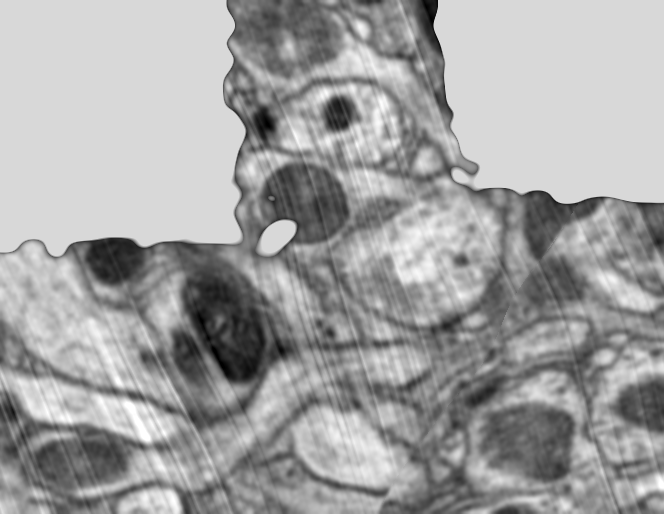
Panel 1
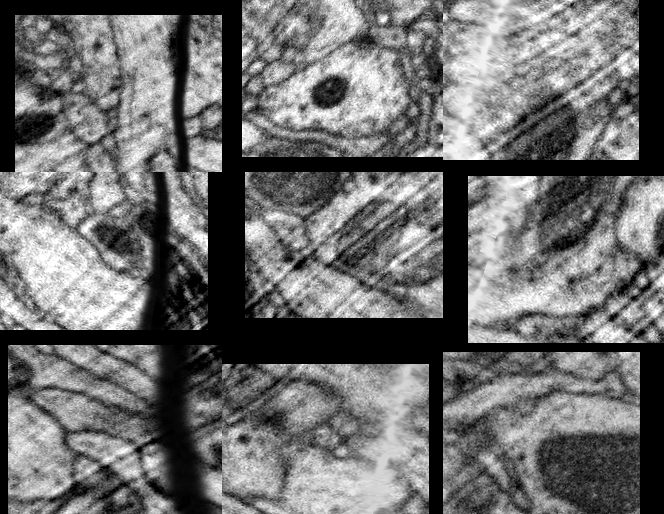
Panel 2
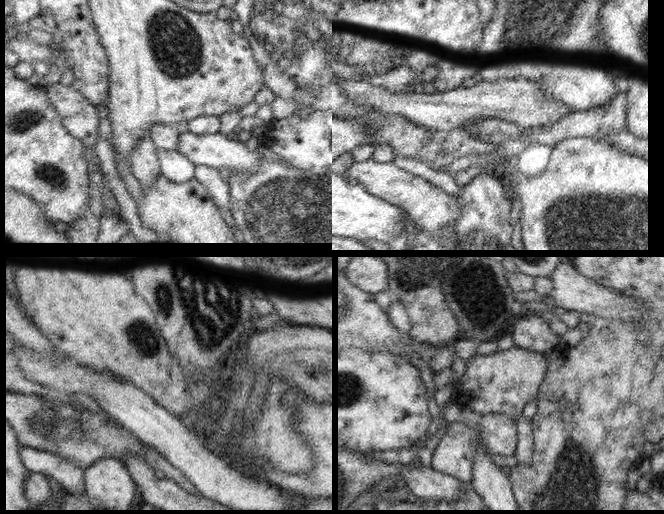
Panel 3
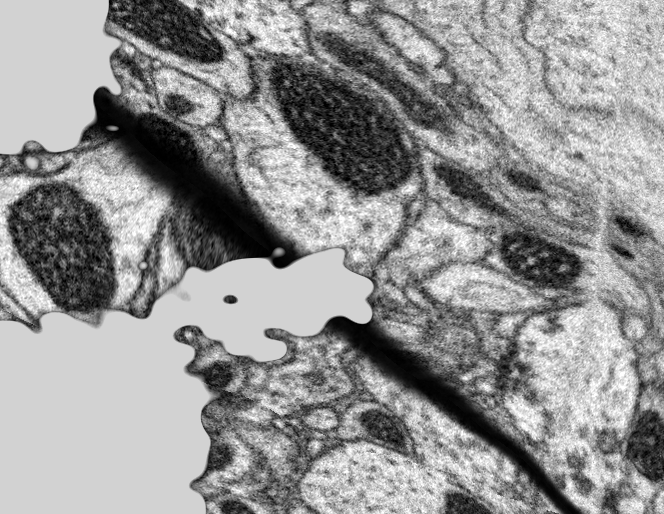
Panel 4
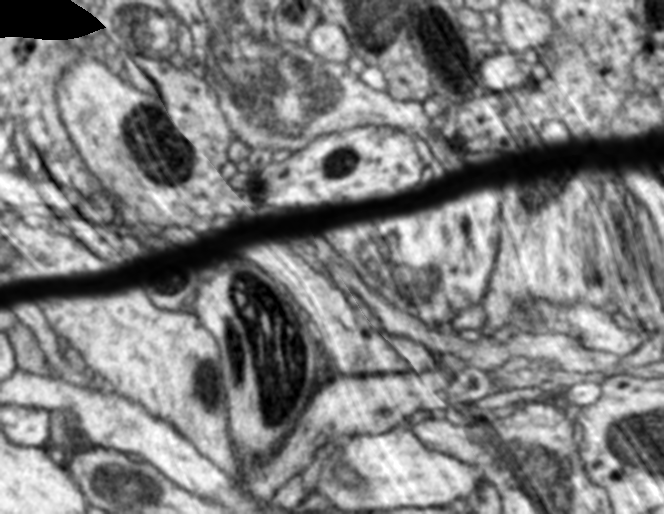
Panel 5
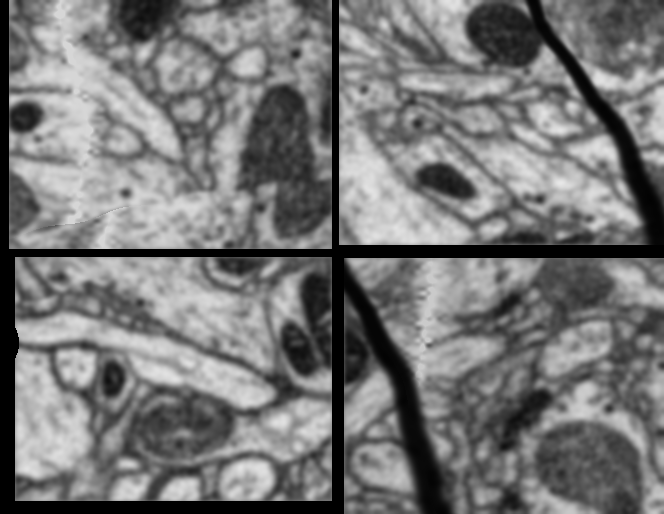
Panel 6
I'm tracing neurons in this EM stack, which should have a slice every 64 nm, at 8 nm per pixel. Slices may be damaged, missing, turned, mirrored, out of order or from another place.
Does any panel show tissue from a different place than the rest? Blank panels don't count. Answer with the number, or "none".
4

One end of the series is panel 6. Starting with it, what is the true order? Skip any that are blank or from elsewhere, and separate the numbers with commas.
6, 1, 5, 3, 2

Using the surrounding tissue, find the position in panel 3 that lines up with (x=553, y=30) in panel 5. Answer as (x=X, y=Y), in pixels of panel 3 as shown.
(x=601, y=297)

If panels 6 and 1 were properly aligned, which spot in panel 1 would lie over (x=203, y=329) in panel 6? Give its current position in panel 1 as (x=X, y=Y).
(x=92, y=367)

